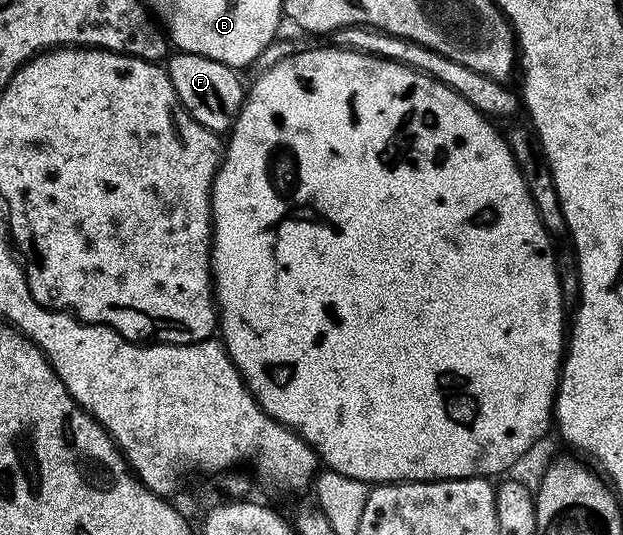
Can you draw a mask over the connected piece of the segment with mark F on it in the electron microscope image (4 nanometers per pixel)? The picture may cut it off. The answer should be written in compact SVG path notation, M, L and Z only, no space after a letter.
M176 50L166 60L165 66L181 105L190 113L193 121L216 133L230 132L245 98L245 83L243 87L239 80L240 72L221 61L213 61L213 57L201 57L197 53L181 50Z

